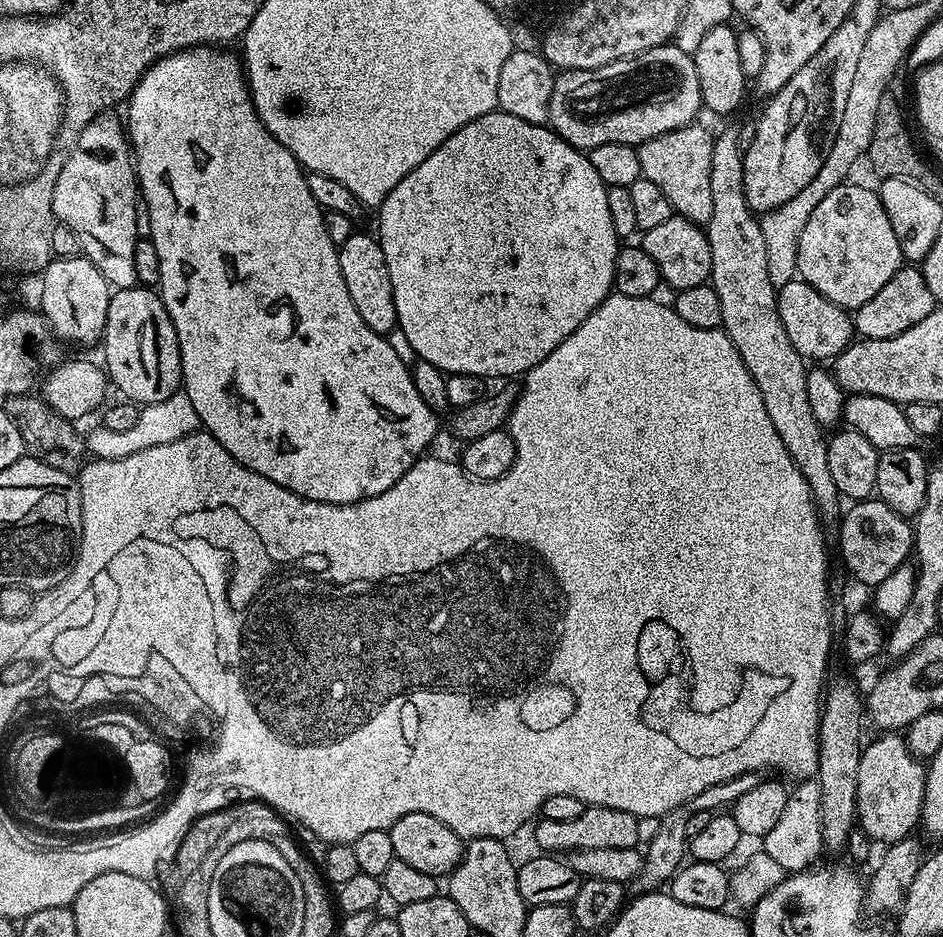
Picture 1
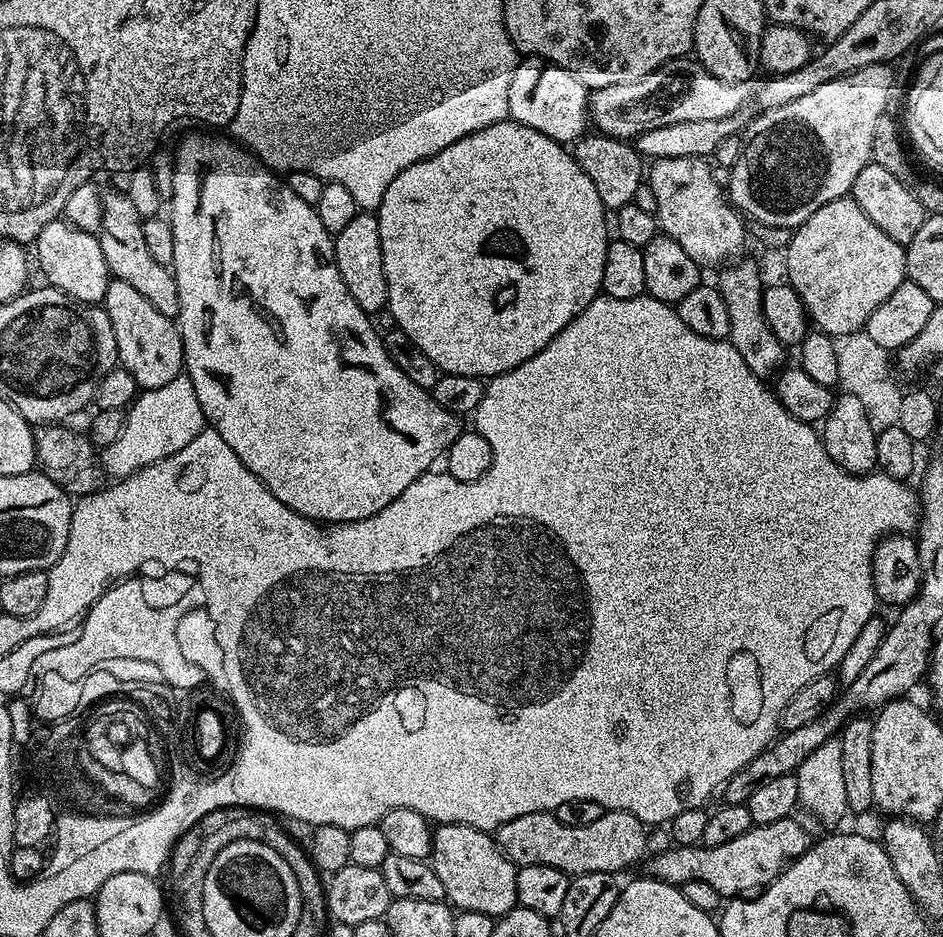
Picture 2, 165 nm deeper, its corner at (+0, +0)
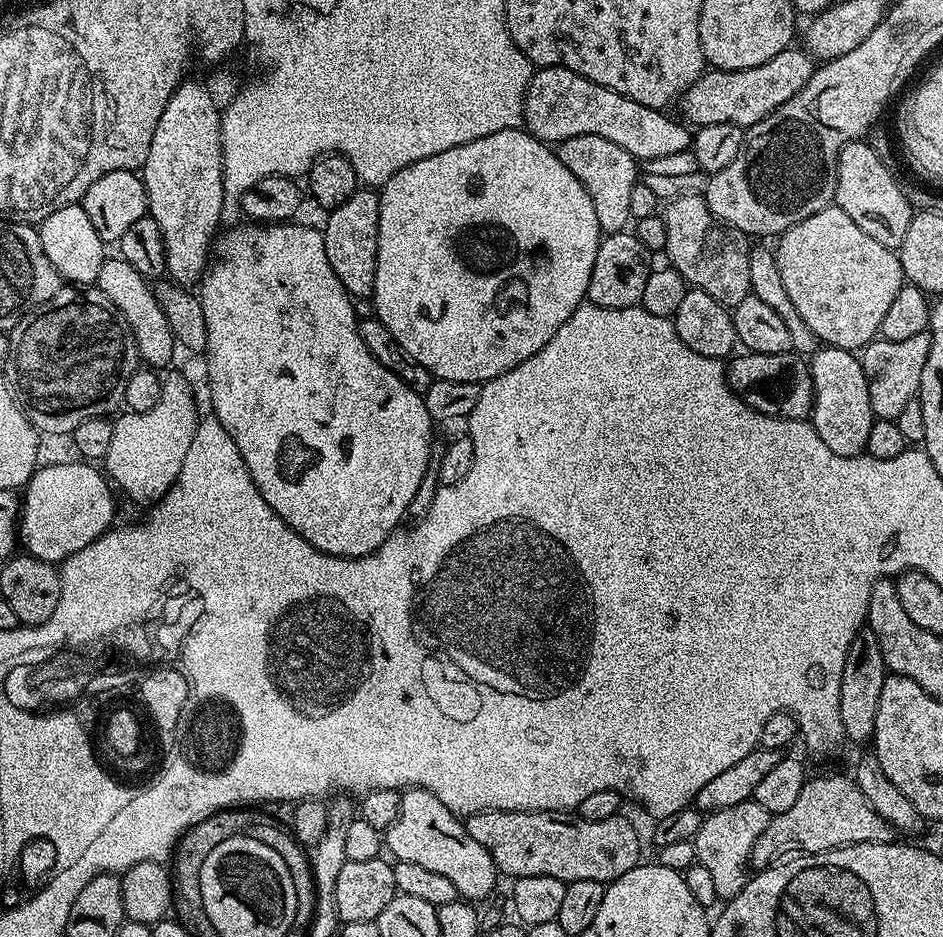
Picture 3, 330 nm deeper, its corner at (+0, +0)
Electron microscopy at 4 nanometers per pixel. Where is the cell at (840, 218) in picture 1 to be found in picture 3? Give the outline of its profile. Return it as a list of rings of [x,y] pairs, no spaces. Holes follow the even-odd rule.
[[[835,206],[818,210],[818,214],[790,226],[780,233],[778,243],[780,245],[775,245],[774,251],[786,294],[790,294],[790,302],[794,302],[798,314],[802,314],[806,326],[814,330],[821,345],[856,352],[877,339],[886,310],[906,283],[900,257],[893,249],[882,246],[882,242],[874,242],[870,234],[865,234],[841,208]]]

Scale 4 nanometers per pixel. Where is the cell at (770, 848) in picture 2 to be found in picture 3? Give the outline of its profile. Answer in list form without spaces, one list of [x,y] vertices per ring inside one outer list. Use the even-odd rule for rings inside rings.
[[[816,776],[805,779],[802,794],[794,801],[790,810],[775,813],[769,819],[762,838],[754,844],[751,867],[763,870],[793,854],[829,852],[832,848],[844,848],[848,844],[890,844],[894,840],[894,830],[866,802],[862,790],[855,779],[844,776]]]

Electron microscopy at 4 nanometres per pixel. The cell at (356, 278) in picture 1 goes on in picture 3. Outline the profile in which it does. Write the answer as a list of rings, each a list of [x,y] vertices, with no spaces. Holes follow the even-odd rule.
[[[357,190],[353,196],[346,198],[346,202],[342,202],[342,206],[331,209],[327,216],[328,221],[322,224],[326,258],[330,258],[334,274],[338,274],[338,282],[342,282],[353,298],[371,297],[378,262],[379,195],[372,190]]]

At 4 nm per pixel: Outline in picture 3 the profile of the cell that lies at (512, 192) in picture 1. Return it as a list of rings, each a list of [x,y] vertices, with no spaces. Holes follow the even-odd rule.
[[[523,127],[498,130],[498,134],[486,134],[486,138],[442,150],[442,154],[434,154],[430,158],[422,158],[422,162],[414,162],[398,170],[394,178],[382,185],[378,195],[378,262],[371,295],[376,308],[375,319],[380,320],[382,326],[386,326],[386,330],[398,338],[398,346],[422,362],[422,366],[426,366],[435,379],[480,384],[506,374],[506,370],[514,370],[514,366],[538,354],[538,350],[542,350],[542,346],[546,346],[546,342],[558,334],[558,326],[562,326],[562,322],[566,322],[566,318],[570,318],[570,314],[574,314],[574,310],[585,303],[590,274],[594,270],[594,258],[598,258],[598,246],[602,239],[598,214],[594,214],[594,202],[590,202],[590,194],[586,194],[582,182],[578,182],[578,178],[574,178],[574,174],[562,166],[555,151]]]

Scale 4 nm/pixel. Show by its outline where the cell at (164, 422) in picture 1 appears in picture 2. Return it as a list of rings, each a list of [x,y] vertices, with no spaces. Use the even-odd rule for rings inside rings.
[[[186,374],[175,376],[166,386],[145,388],[128,405],[122,426],[122,434],[110,442],[100,453],[100,464],[109,477],[123,478],[178,454],[178,450],[188,447],[196,435],[205,431],[206,421],[198,394],[194,394],[194,382]]]

